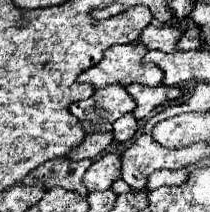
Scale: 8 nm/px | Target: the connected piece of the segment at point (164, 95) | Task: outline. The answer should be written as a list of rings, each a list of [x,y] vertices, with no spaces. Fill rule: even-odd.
[[[128,85],[126,87],[128,93],[132,95],[132,99],[136,101],[136,109],[134,109],[134,117],[136,119],[146,119],[156,107],[174,101],[182,95],[180,87],[166,87],[166,85],[158,85],[158,87],[148,87],[148,85]]]

